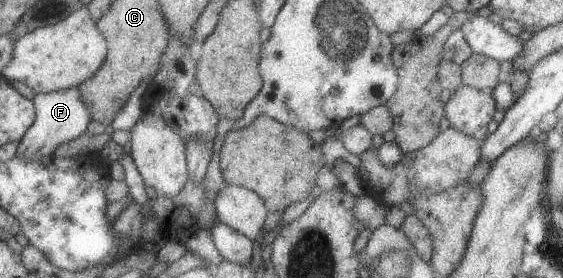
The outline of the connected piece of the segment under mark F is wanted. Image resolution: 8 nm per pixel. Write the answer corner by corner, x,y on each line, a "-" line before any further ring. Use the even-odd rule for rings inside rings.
81,87
66,88
50,93
36,93
33,102
35,102
38,117
34,125
27,131
26,136
20,141
19,158
27,159
27,162
50,160
62,144
78,139
87,133
91,120
90,110
83,100

